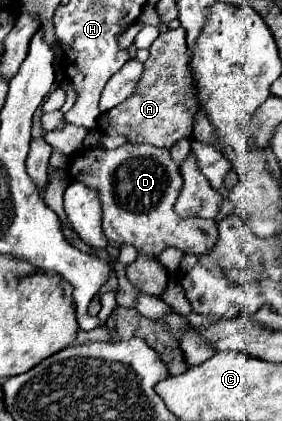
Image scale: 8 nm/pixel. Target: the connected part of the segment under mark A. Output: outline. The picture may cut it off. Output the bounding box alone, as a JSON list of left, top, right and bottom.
[98,30,198,148]

